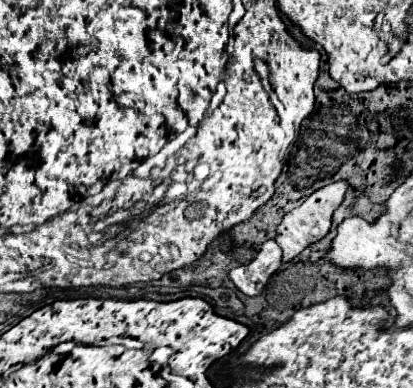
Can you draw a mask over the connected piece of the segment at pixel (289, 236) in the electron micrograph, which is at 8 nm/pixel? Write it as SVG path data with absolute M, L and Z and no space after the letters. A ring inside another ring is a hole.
M346 182L328 184L328 186L320 188L320 190L316 190L312 196L306 198L306 202L304 202L302 206L294 208L292 212L288 212L288 214L282 218L282 222L280 222L278 228L276 228L276 238L274 238L274 240L278 242L278 246L282 248L282 262L290 262L290 260L296 258L304 248L308 248L310 244L318 242L318 240L322 240L322 238L328 234L328 230L330 230L330 226L332 226L332 214L334 214L334 210L342 204L346 190L348 190L348 184L346 184Z

